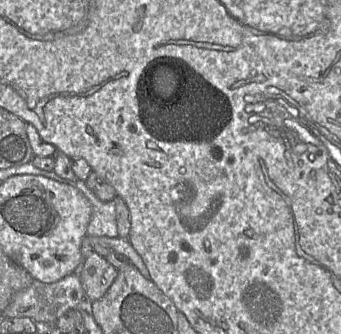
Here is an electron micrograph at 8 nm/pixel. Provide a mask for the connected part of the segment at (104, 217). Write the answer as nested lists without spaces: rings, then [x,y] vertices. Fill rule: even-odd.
[[[76,179],[67,182],[67,184],[76,187],[88,199],[92,206],[92,216],[87,227],[87,235],[117,237],[118,228],[114,202],[101,201],[88,189],[86,183],[82,180]]]

